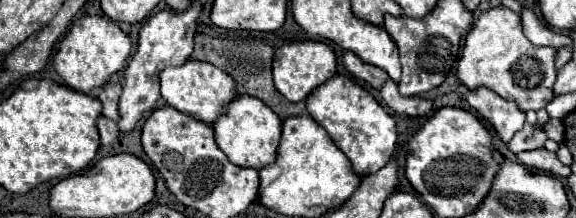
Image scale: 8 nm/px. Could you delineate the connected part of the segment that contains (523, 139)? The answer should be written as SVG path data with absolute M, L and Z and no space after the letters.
M525 122L525 126L507 142L507 148L513 154L517 154L521 150L537 150L537 148L543 148L545 140L547 140L547 134L539 124L533 126L533 124Z

